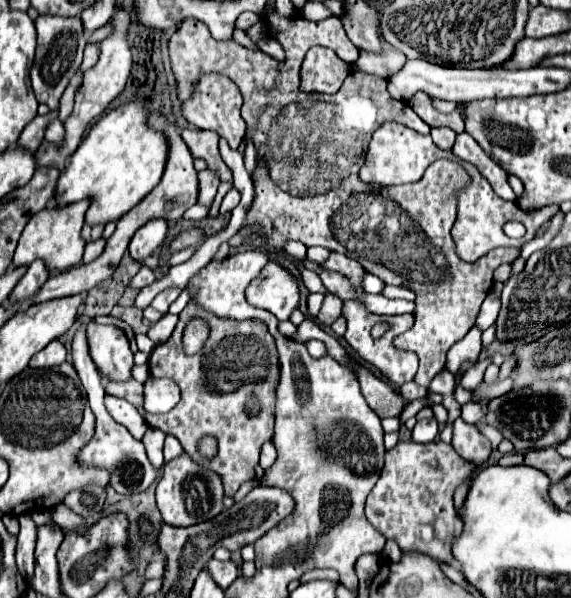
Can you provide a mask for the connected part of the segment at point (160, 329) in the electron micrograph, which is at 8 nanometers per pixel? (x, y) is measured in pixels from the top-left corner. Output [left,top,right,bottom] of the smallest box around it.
[148,314,178,345]

